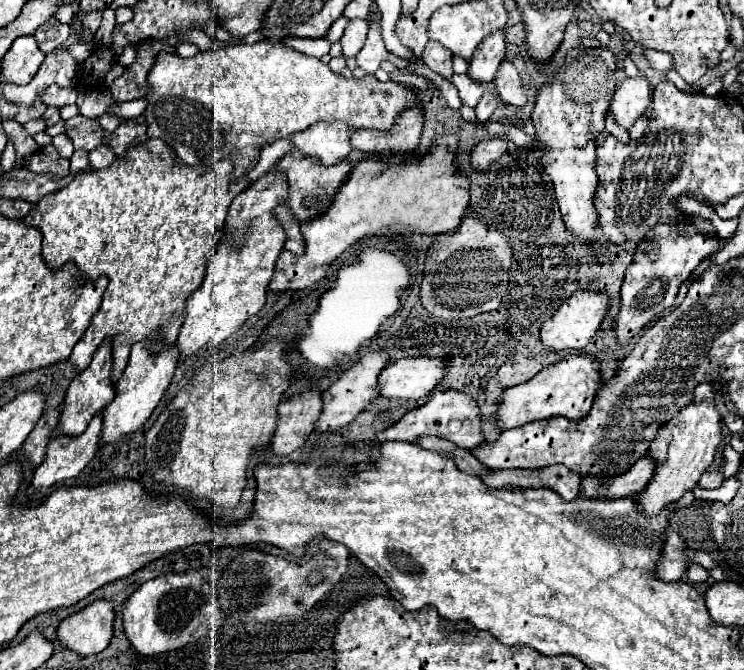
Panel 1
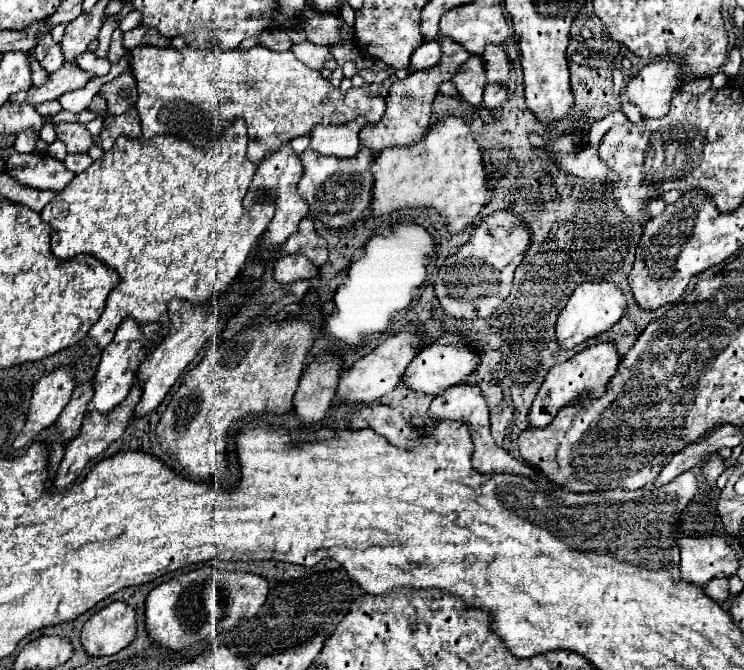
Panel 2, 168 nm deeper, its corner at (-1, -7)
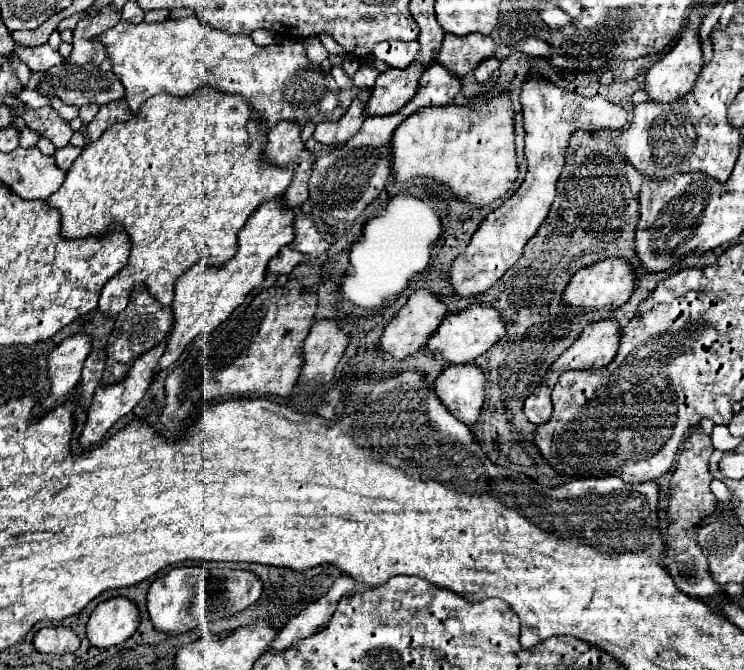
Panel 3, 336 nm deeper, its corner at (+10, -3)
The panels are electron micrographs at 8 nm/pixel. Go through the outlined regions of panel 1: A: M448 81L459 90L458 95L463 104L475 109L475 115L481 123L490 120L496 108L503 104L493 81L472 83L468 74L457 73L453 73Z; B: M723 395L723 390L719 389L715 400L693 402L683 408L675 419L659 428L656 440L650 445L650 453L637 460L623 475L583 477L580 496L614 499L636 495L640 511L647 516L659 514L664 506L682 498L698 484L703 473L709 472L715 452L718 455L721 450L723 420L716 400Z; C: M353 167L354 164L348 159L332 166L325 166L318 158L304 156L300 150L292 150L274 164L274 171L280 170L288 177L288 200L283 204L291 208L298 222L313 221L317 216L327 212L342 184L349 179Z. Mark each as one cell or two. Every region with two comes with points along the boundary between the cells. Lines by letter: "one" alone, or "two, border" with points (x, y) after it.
A: two, border (497, 95), (494, 92), (486, 91), (475, 104), (475, 108)
B: two, border (648, 454), (657, 461), (657, 469), (642, 491), (636, 495)
C: one

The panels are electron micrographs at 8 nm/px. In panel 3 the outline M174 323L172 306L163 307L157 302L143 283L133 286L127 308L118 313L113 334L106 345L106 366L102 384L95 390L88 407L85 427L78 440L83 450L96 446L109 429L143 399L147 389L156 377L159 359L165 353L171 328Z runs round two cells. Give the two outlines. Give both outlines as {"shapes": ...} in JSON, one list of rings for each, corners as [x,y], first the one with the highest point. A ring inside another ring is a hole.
{"shapes":[[[[143,283],[133,286],[130,293],[130,300],[127,308],[118,313],[114,323],[113,334],[108,337],[106,345],[106,366],[102,376],[102,384],[115,384],[122,377],[125,377],[131,363],[141,353],[161,343],[168,334],[174,323],[174,312],[172,306],[163,307],[157,302]]],[[[166,336],[161,343],[151,347],[131,363],[129,371],[125,377],[122,377],[115,384],[101,384],[93,396],[92,402],[88,407],[88,416],[86,417],[85,427],[82,435],[78,440],[83,450],[88,450],[92,446],[96,446],[103,436],[109,432],[109,429],[115,425],[122,417],[127,416],[130,411],[143,399],[147,389],[156,377],[156,367],[158,367],[159,359],[165,353],[169,337]]]]}

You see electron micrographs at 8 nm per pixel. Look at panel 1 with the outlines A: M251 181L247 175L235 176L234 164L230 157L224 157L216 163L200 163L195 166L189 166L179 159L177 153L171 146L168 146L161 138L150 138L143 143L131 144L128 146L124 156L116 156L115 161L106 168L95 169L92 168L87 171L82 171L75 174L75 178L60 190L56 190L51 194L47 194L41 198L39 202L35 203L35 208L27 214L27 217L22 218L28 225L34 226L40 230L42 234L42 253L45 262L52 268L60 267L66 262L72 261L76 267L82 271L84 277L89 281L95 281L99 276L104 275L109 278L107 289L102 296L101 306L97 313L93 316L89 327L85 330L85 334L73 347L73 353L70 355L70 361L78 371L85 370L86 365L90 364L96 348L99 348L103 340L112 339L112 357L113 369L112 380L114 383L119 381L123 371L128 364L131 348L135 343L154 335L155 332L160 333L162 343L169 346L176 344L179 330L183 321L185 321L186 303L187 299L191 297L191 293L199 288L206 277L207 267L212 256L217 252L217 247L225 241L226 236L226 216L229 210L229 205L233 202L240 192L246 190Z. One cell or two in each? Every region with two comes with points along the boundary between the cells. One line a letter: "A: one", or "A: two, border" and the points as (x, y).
A: one

